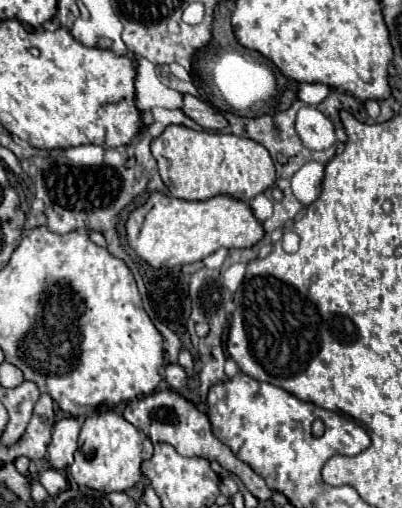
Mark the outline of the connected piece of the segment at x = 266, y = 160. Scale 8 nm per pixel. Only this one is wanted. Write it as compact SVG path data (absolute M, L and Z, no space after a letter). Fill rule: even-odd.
M169 125L157 139L151 141L151 153L159 163L159 175L169 193L179 199L203 201L225 193L241 201L251 201L275 183L275 165L269 151L247 137Z

